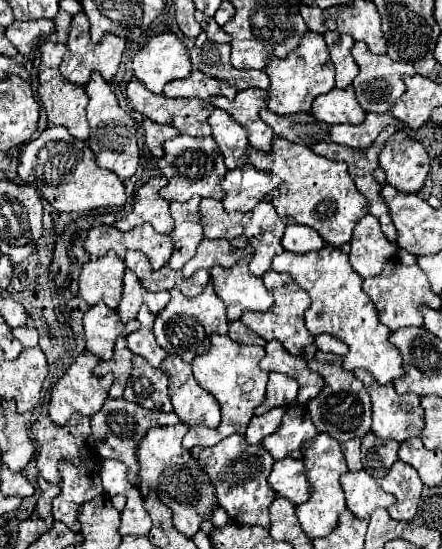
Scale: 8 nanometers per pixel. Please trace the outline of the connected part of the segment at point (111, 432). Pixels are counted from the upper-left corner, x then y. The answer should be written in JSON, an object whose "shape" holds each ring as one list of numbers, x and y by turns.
{"shape":[[107,398,103,408,91,416,91,430,95,436,95,448,99,452,101,458,113,458,119,460,127,466,127,478,131,482,131,486,135,486,139,482,139,462,137,462,137,448,141,444,141,440,145,438,145,434,153,428,153,426,169,426,169,424,177,424,179,418,175,412,159,412,159,410,145,410,139,404,131,404,127,400,115,400,115,398]]}

